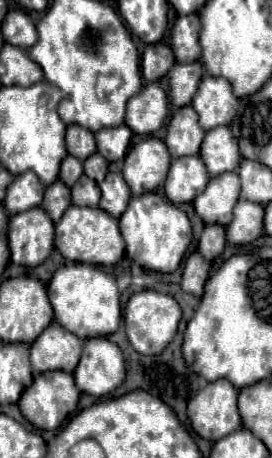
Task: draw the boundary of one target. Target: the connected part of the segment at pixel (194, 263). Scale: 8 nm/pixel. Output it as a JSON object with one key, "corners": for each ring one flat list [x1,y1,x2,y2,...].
{"corners":[[193,252,187,258,185,268,183,268,183,280,181,280,183,292,189,292,199,298,203,294,207,278,209,278,209,270,211,270,211,264,199,252]]}

